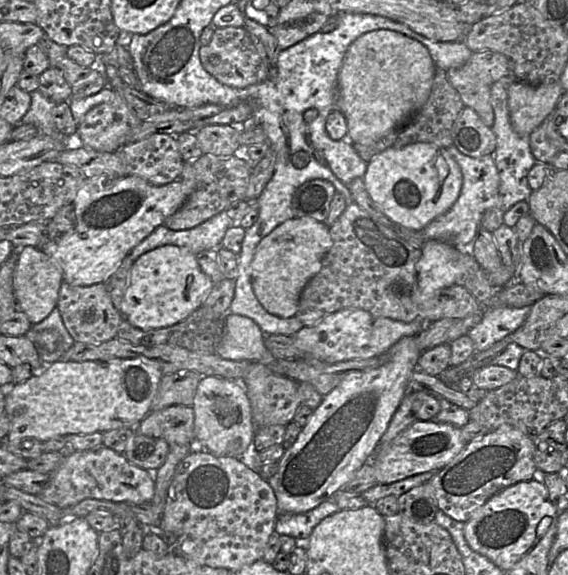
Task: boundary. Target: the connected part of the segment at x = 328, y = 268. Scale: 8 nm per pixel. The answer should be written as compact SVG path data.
M355 202L346 205L340 217L329 227L329 234L332 246L322 260L321 269L309 280L299 297L295 316L304 326L315 325L324 316L345 308L363 309L374 317L386 317L402 322L422 320L432 323L445 318L465 318L480 311L482 307L461 284L440 289L433 295L423 295L418 288L416 271L421 249L399 237Z

